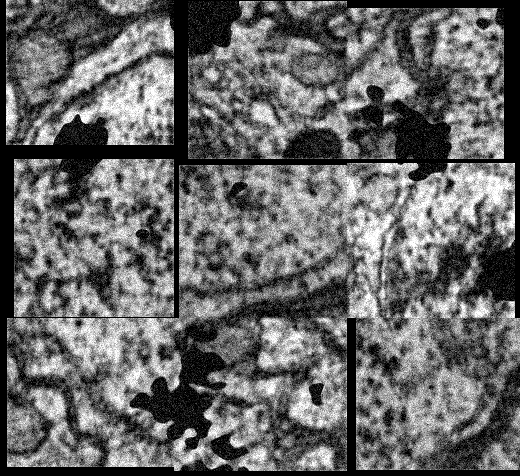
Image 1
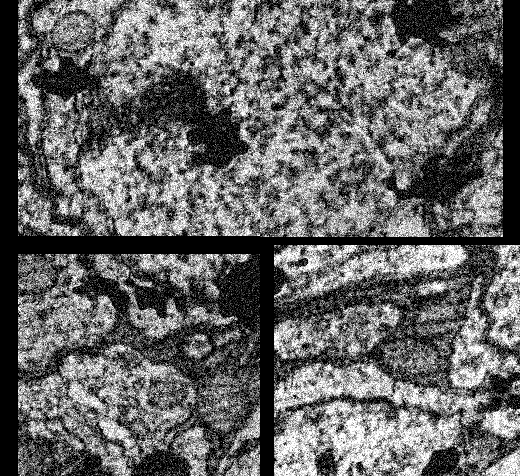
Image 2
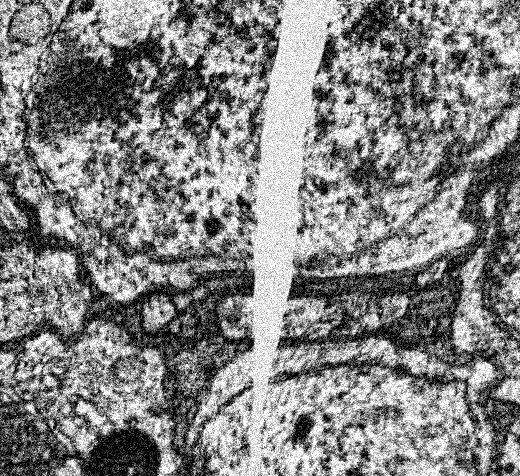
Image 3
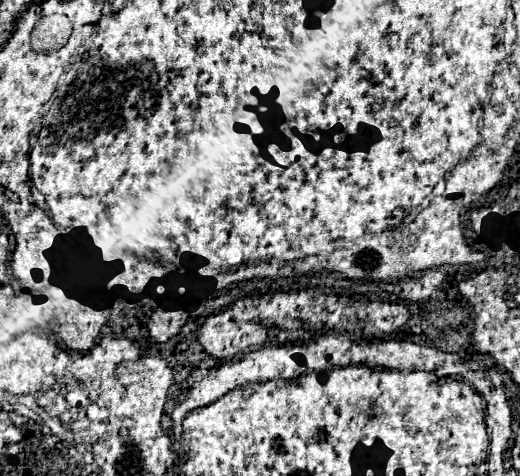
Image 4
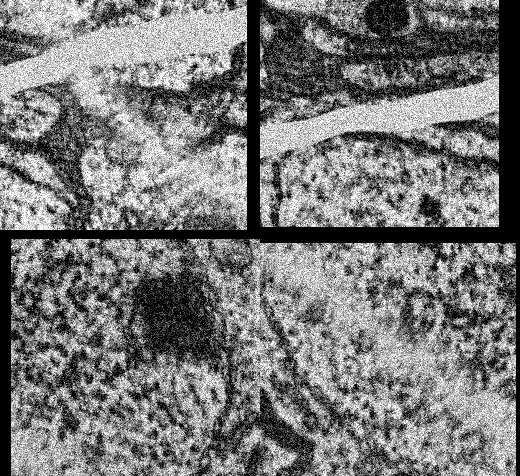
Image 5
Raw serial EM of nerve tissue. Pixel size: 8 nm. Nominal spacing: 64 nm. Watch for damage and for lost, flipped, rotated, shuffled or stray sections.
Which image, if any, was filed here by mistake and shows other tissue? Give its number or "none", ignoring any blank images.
none

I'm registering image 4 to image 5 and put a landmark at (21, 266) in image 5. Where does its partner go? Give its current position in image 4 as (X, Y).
(251, 52)

